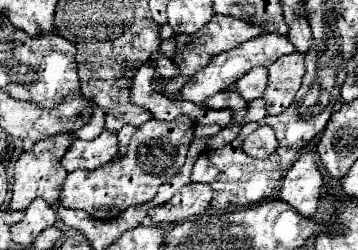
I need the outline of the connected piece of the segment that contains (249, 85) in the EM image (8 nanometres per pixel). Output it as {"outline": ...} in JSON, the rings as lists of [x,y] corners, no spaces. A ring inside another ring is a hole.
{"outline":[[[259,66],[259,68],[253,68],[253,72],[247,72],[241,76],[241,80],[237,80],[237,84],[233,84],[233,88],[239,92],[239,96],[243,96],[245,100],[255,100],[255,98],[261,98],[265,88],[267,88],[267,68]]]}

